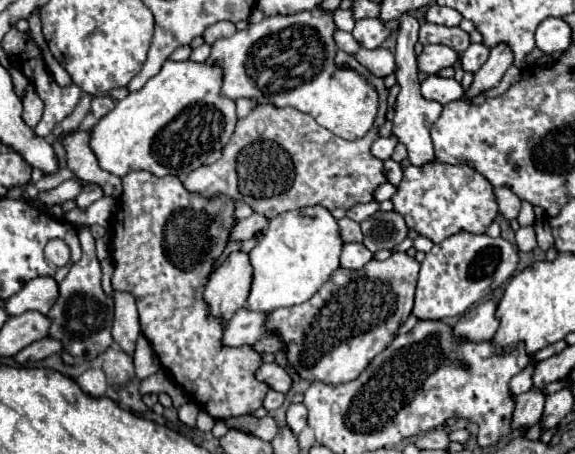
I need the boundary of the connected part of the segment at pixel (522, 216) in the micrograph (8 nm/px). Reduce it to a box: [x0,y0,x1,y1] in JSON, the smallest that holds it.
[517,201,536,226]

